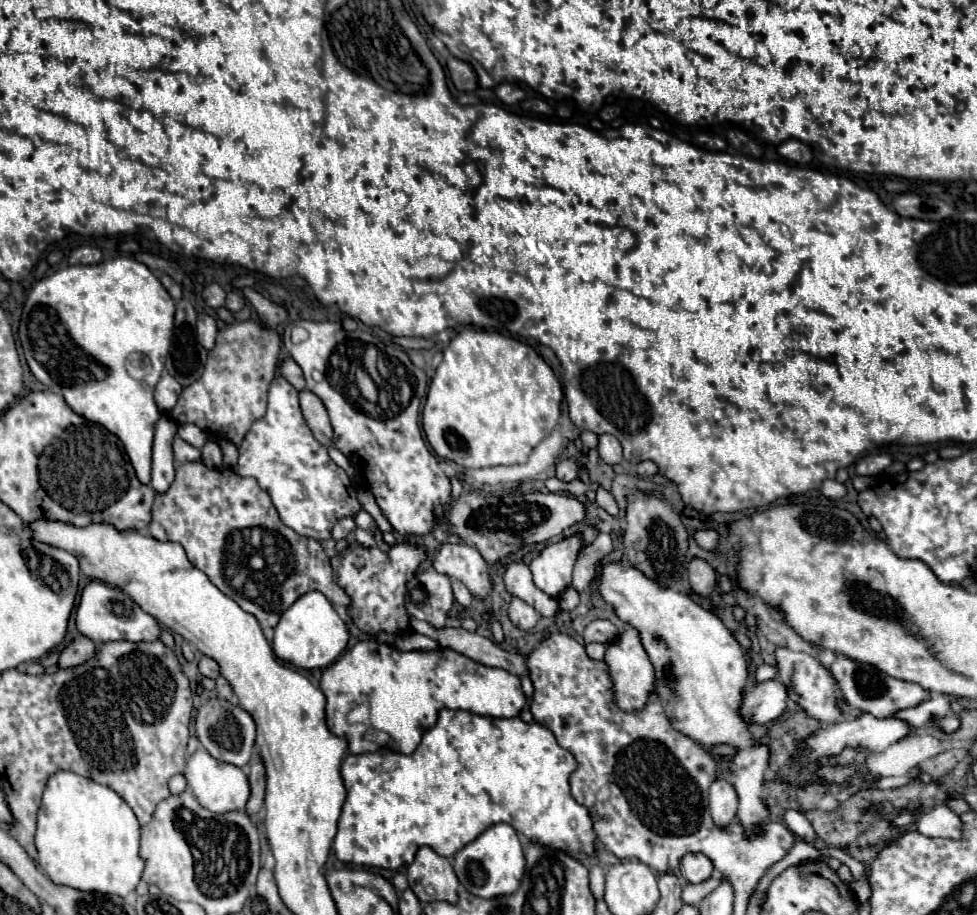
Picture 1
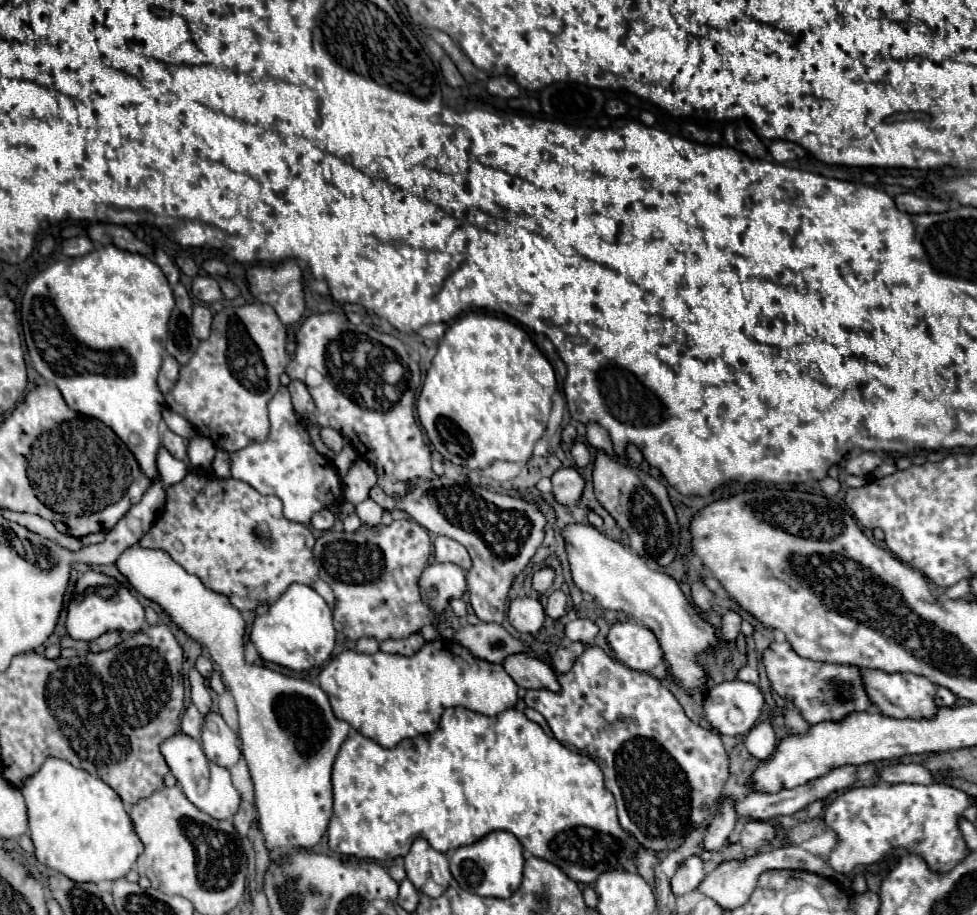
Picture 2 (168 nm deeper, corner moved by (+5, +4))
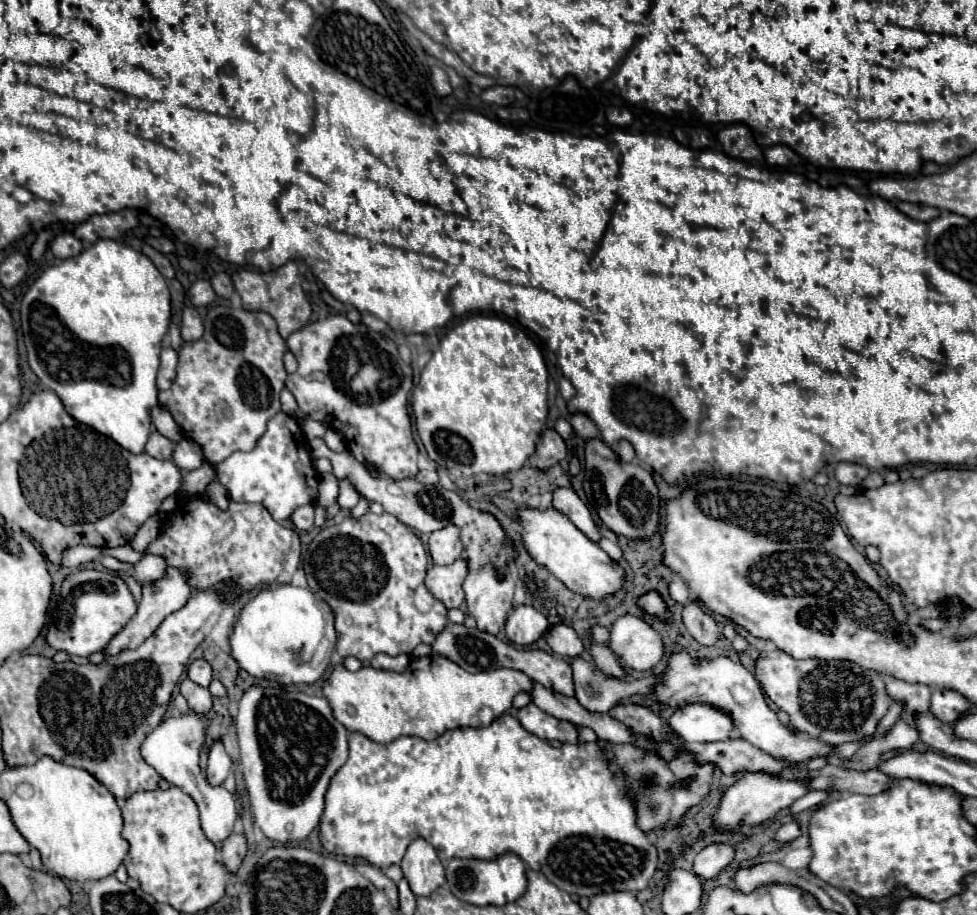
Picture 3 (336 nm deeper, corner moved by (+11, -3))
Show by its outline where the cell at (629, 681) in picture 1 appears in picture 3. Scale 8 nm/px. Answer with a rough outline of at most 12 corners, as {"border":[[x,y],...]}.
{"border":[[634,614],[612,624],[610,646],[632,670],[664,656],[658,630]]}

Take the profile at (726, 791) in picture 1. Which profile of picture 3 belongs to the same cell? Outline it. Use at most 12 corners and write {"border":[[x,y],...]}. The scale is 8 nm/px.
{"border":[[712,844],[694,858],[694,874],[712,880],[730,866],[734,846]]}

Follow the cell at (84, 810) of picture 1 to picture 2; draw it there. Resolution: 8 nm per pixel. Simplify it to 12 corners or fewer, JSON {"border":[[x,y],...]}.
{"border":[[50,757],[20,785],[36,859],[76,883],[144,851],[118,793]]}

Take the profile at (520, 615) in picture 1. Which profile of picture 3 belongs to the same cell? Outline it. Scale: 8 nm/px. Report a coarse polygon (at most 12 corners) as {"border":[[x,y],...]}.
{"border":[[518,606],[506,622],[506,638],[534,644],[548,618],[532,606]]}

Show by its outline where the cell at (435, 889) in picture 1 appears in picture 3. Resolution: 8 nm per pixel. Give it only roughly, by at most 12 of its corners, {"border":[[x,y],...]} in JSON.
{"border":[[424,838],[408,846],[400,866],[416,896],[446,882],[438,854]]}

